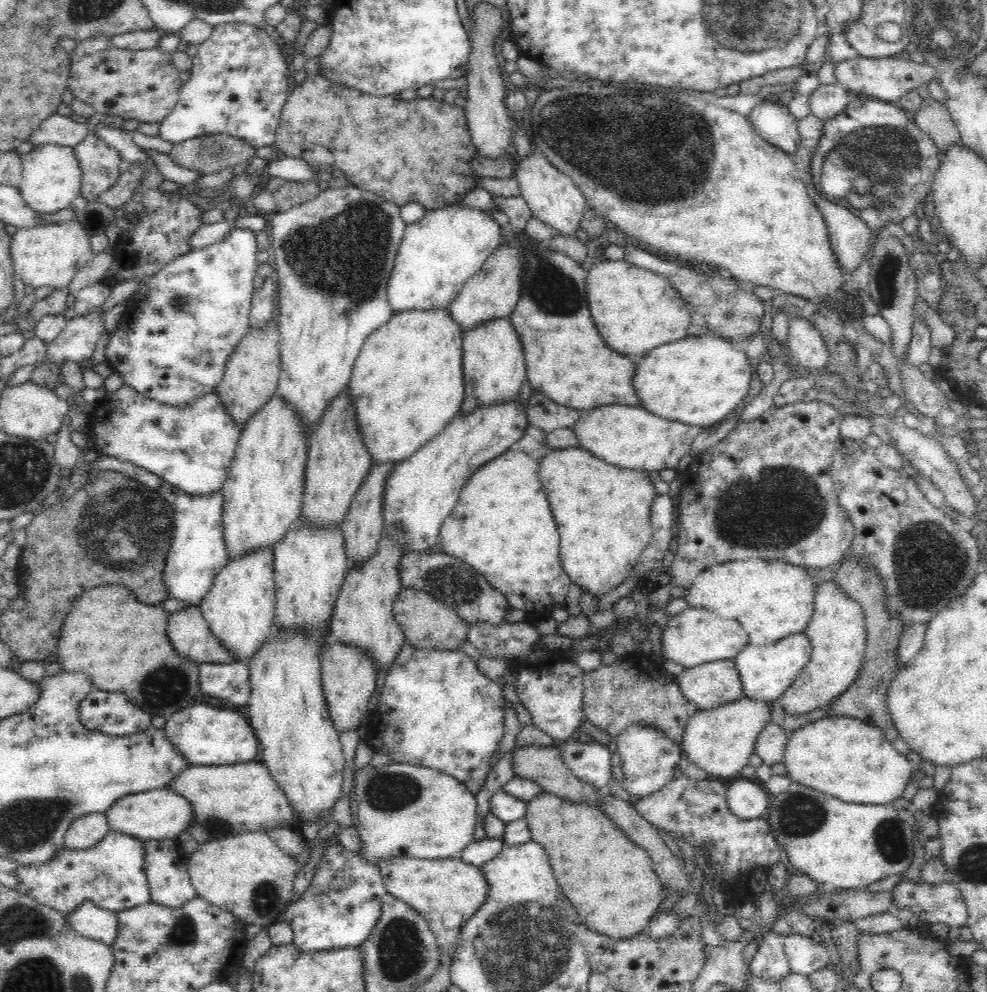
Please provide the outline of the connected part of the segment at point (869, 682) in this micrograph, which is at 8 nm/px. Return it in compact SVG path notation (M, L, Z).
M844 558L841 560L841 564L841 569L836 572L833 579L840 585L841 590L862 607L865 616L867 643L862 666L860 666L856 680L843 693L838 694L830 705L826 706L829 709L827 712L831 716L846 716L871 724L875 728L880 728L885 738L892 743L898 738L898 732L888 713L887 692L902 667L898 664L896 652L905 628L902 621L898 619L898 615L892 617L884 609L884 598L886 598L884 581L878 577L876 569L864 567L862 561L858 561L858 559Z

